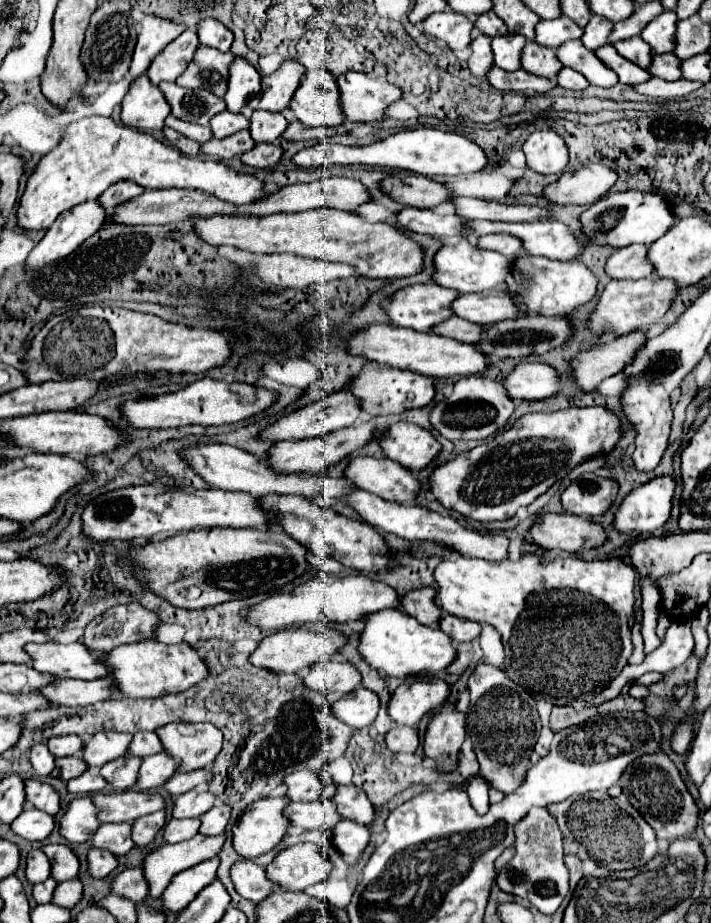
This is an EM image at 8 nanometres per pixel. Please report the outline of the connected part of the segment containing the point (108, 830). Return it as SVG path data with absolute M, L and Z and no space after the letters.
M107 823L101 825L99 831L91 837L91 845L97 849L105 849L113 855L125 855L135 847L131 843L131 825L129 823Z

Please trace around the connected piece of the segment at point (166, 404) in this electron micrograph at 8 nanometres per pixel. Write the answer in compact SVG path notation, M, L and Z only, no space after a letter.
M205 377L175 393L137 399L137 401L125 401L121 405L121 413L125 415L129 425L139 429L143 427L167 429L167 427L183 427L191 423L225 425L225 423L237 423L251 415L257 415L259 411L267 409L275 399L277 399L277 393L249 385L249 383L225 383L225 381Z

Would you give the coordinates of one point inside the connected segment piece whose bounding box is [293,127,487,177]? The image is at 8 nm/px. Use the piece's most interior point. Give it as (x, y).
(427, 151)

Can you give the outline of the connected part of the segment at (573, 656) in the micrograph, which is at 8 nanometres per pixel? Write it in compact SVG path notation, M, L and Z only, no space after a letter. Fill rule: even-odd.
M525 555L519 561L509 561L505 559L503 563L487 563L485 559L473 559L473 557L457 557L457 559L445 559L437 565L435 573L435 583L439 587L437 595L435 595L435 603L461 619L471 619L471 621L485 621L489 625L493 625L501 637L503 637L503 645L505 645L505 671L509 675L511 681L515 681L517 685L529 689L533 695L539 695L541 699L553 703L553 705L577 705L583 703L587 697L593 697L597 693L601 693L619 673L621 669L627 665L627 657L633 653L633 643L631 643L631 627L633 627L633 617L635 617L635 579L637 579L637 571L625 563L623 559L593 559L593 561L581 561L581 559L551 559L547 565L541 563L541 559L537 555ZM605 621L607 629L599 629L599 623Z

